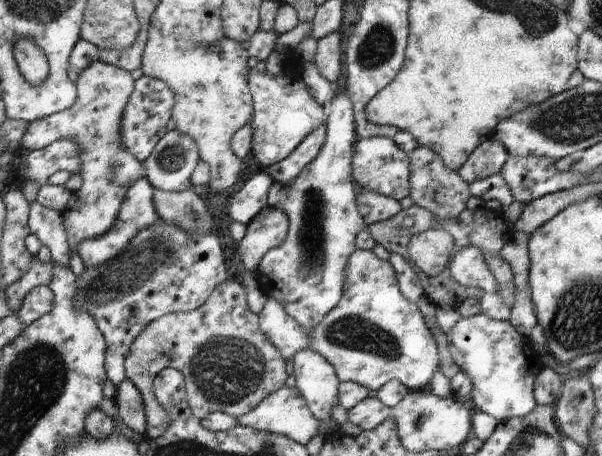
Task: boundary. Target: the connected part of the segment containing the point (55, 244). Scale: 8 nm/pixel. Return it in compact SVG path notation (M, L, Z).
M35 201L31 204L27 222L30 234L34 234L50 249L51 261L59 263L62 267L69 267L71 250L61 212L48 209Z

